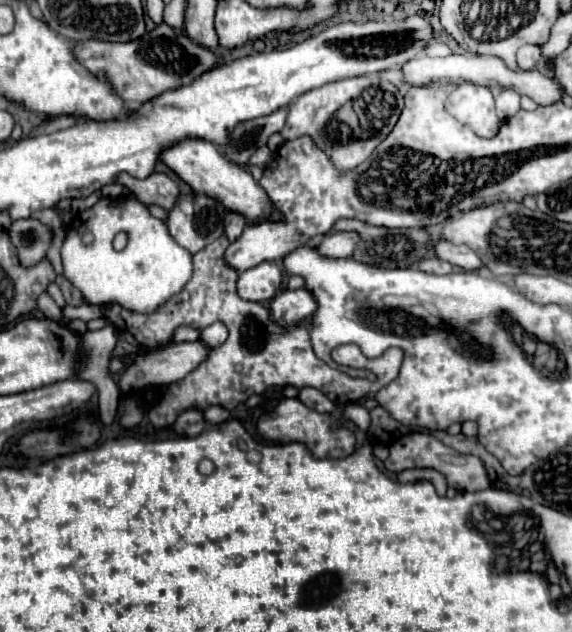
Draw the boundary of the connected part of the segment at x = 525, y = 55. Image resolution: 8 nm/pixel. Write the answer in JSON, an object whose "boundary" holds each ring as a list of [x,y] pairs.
{"boundary":[[[522,46],[518,50],[518,68],[532,70],[540,58],[542,58],[542,54],[540,54],[538,46]]]}

